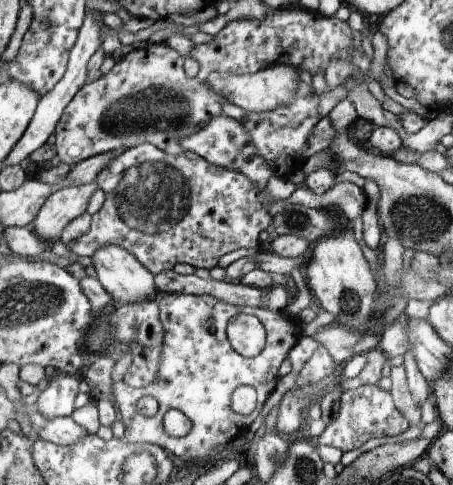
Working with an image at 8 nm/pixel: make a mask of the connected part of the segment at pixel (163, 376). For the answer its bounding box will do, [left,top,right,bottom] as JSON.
[111,293,297,467]

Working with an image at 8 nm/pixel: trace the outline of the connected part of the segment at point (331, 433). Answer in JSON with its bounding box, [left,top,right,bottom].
[319,385,409,453]

